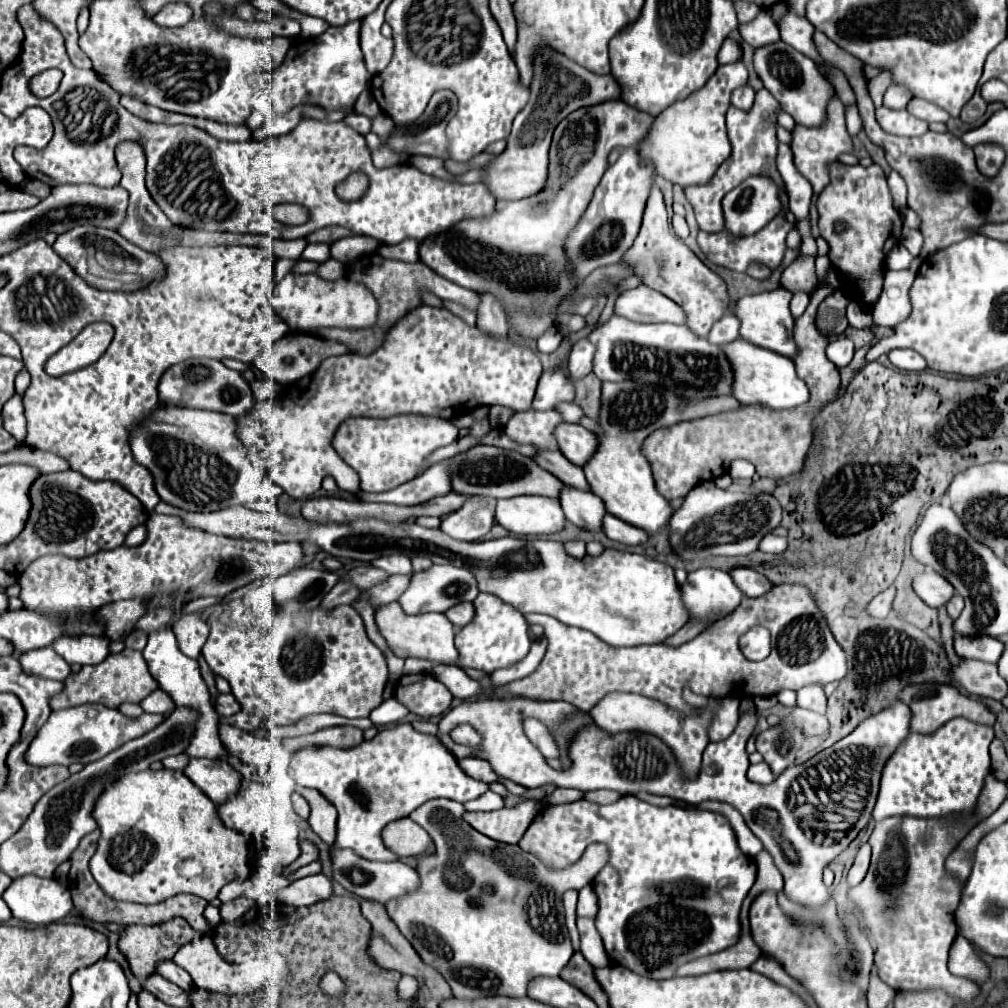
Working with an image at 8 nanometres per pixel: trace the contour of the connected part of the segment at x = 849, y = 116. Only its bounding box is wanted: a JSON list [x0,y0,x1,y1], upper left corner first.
[846,105,862,137]

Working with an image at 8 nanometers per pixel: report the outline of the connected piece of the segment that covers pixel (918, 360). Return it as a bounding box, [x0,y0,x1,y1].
[888,349,928,371]

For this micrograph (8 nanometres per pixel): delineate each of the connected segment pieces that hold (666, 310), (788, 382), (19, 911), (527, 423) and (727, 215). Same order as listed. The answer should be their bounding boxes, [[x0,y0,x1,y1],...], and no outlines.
[[616,285,686,323],[724,339,810,411],[4,875,72,925],[504,411,562,451],[722,177,780,239]]

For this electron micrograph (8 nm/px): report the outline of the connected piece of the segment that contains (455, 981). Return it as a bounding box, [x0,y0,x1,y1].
[386,799,608,999]

